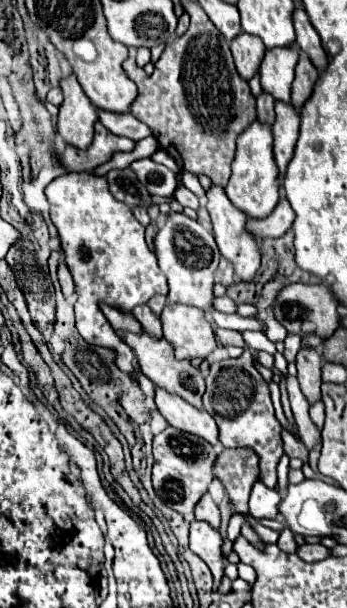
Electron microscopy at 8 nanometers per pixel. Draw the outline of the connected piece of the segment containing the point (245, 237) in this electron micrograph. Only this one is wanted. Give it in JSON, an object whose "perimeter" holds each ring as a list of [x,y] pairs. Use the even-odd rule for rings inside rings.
{"perimeter":[[[211,185],[207,189],[207,211],[209,211],[211,221],[213,221],[213,235],[215,235],[215,241],[217,241],[221,255],[233,263],[235,275],[241,281],[251,281],[259,269],[261,255],[259,255],[259,245],[257,245],[255,237],[249,235],[245,229],[245,221],[247,221],[245,213],[241,213],[241,209],[237,209],[229,201],[229,197],[225,197],[223,187],[219,187],[219,185]]]}

